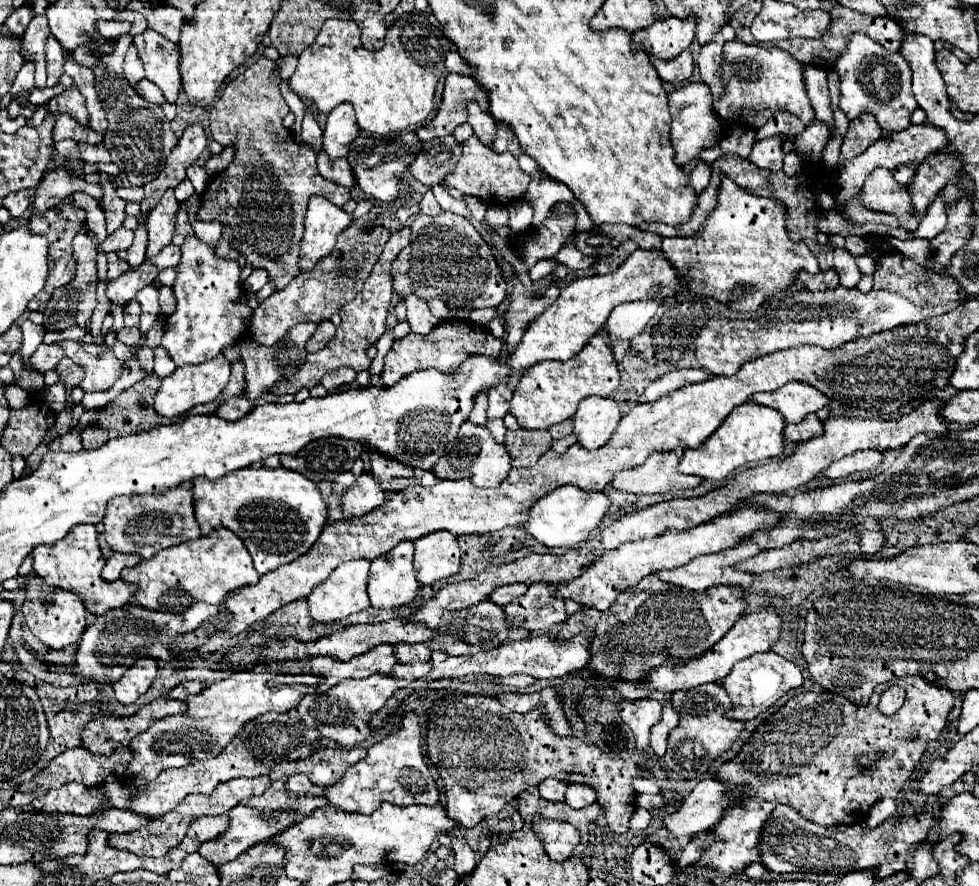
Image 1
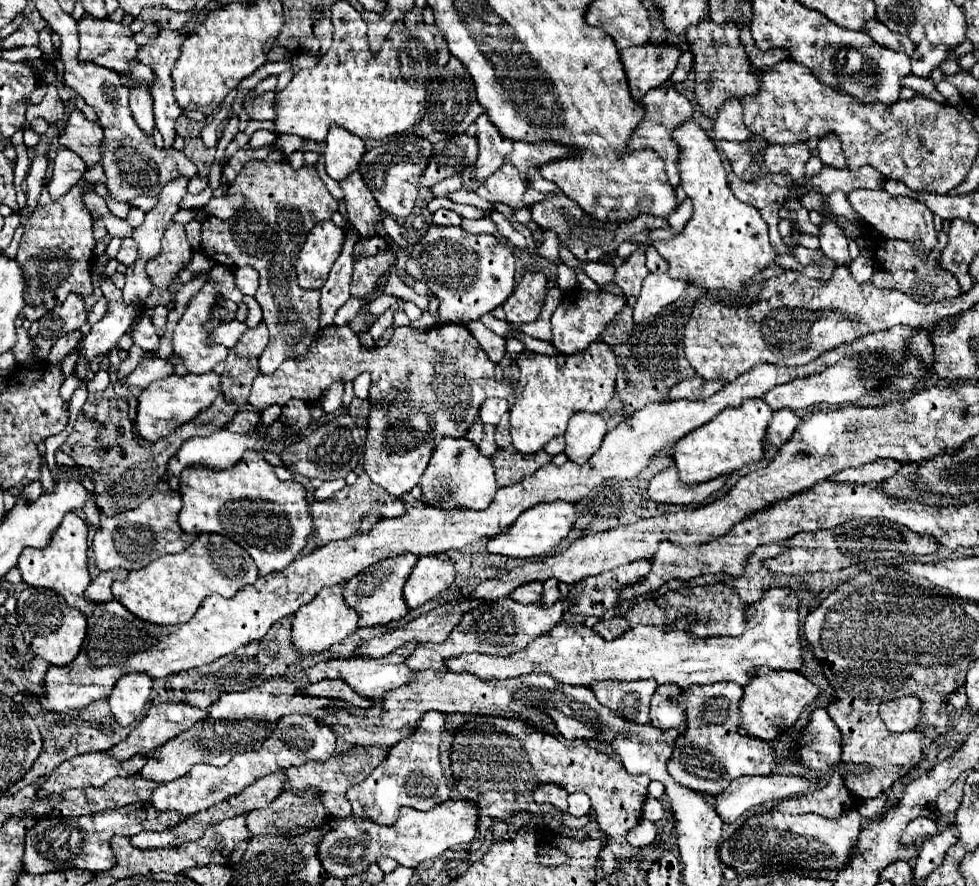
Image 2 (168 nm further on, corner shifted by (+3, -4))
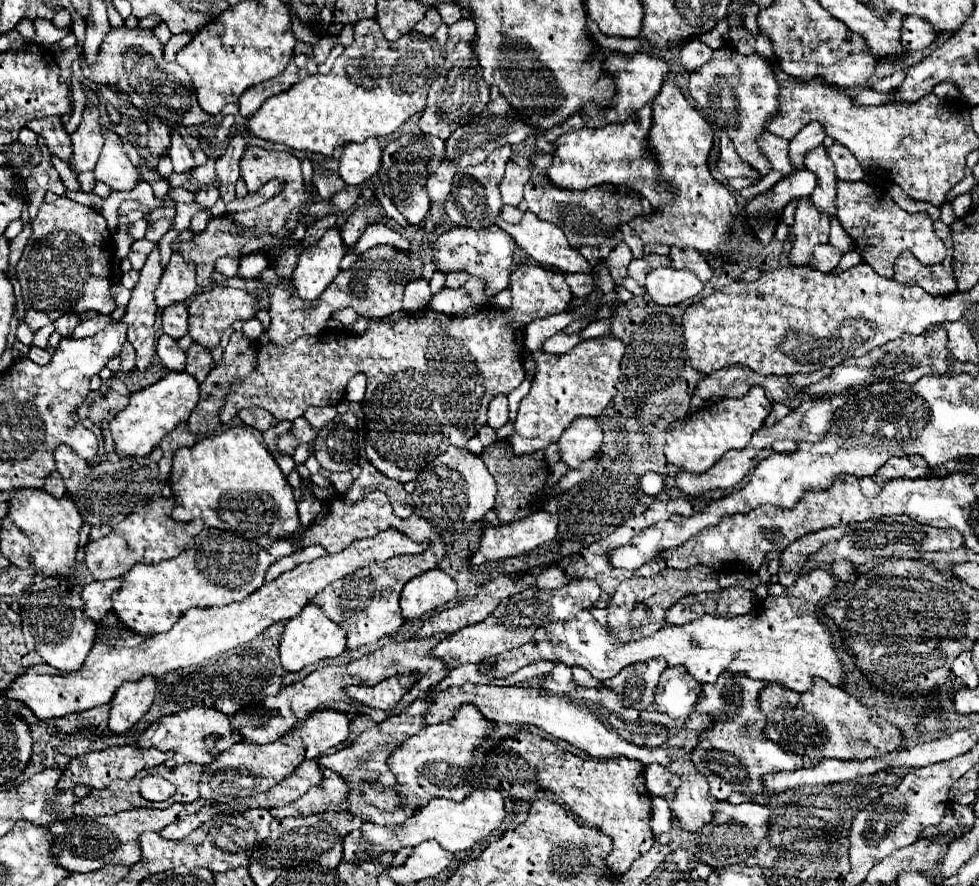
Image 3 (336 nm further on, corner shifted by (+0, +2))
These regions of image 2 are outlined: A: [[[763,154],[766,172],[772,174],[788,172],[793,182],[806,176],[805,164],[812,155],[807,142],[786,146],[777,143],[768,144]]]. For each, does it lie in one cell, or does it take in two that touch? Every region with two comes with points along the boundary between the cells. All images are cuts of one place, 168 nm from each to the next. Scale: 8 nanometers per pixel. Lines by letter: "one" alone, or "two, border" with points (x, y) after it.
A: one

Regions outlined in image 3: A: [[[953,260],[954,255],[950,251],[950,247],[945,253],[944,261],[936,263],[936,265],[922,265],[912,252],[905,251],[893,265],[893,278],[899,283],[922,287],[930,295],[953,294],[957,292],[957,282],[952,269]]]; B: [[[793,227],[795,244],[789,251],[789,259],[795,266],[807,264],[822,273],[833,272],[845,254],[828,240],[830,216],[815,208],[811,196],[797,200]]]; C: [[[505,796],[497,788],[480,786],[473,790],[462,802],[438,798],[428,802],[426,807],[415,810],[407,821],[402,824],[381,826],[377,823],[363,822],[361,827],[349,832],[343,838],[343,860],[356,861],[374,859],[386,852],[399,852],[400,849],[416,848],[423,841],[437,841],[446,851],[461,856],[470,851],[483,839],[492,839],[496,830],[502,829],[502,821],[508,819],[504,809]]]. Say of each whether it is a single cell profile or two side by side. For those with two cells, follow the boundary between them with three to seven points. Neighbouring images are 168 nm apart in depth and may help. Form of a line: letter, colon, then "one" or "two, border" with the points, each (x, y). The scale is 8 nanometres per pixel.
A: one
B: two, border (828, 243), (819, 243), (813, 249), (811, 256), (806, 261), (807, 263)
C: one

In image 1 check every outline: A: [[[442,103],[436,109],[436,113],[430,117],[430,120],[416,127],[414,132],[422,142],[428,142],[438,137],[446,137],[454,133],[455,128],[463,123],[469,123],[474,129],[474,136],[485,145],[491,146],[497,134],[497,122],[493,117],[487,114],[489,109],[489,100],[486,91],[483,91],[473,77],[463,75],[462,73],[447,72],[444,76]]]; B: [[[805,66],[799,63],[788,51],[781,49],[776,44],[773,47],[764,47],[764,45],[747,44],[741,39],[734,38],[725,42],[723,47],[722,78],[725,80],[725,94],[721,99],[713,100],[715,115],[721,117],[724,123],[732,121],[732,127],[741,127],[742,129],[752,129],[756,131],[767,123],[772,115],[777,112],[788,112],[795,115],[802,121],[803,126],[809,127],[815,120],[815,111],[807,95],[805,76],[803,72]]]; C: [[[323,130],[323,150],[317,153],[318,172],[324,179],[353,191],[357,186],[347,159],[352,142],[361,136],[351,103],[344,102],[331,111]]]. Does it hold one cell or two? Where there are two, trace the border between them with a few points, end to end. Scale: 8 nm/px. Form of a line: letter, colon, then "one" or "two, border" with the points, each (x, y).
A: two, border (485, 111), (472, 100), (466, 106), (467, 122)
B: one
C: two, border (323, 150), (332, 160), (342, 157), (346, 158)

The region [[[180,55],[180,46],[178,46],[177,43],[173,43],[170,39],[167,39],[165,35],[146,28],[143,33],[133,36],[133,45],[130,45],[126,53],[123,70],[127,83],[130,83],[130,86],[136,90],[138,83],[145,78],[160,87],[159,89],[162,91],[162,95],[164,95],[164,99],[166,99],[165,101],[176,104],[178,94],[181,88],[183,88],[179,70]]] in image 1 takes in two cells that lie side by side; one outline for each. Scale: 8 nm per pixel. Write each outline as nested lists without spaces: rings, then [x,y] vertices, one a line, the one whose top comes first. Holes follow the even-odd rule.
[[[150,28],[133,36],[133,44],[142,58],[145,79],[160,87],[165,101],[176,104],[183,88],[179,70],[180,46]]]
[[[134,44],[130,45],[126,53],[123,70],[127,83],[130,83],[130,86],[136,90],[138,83],[145,78],[145,70],[142,58],[140,58],[140,54],[138,54],[138,50]]]

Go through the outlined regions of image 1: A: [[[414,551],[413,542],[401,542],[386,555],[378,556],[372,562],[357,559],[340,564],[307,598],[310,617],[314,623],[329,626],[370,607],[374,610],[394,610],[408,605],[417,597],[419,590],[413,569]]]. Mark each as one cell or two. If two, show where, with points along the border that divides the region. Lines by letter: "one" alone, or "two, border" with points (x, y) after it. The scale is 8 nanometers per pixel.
A: two, border (371, 562), (366, 578), (366, 594), (371, 606)

